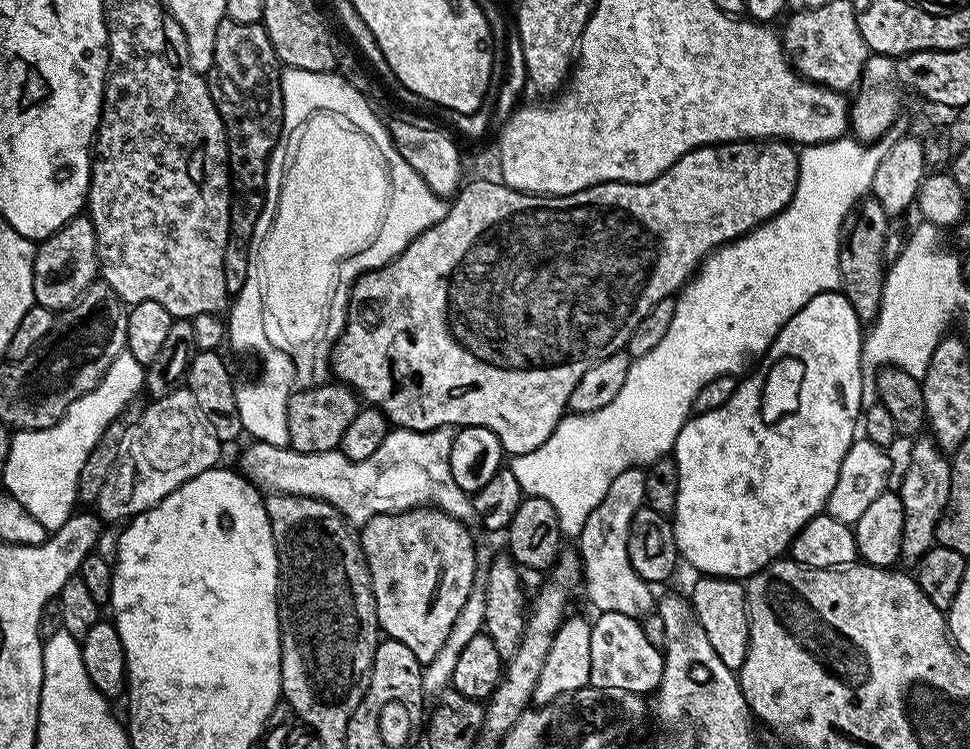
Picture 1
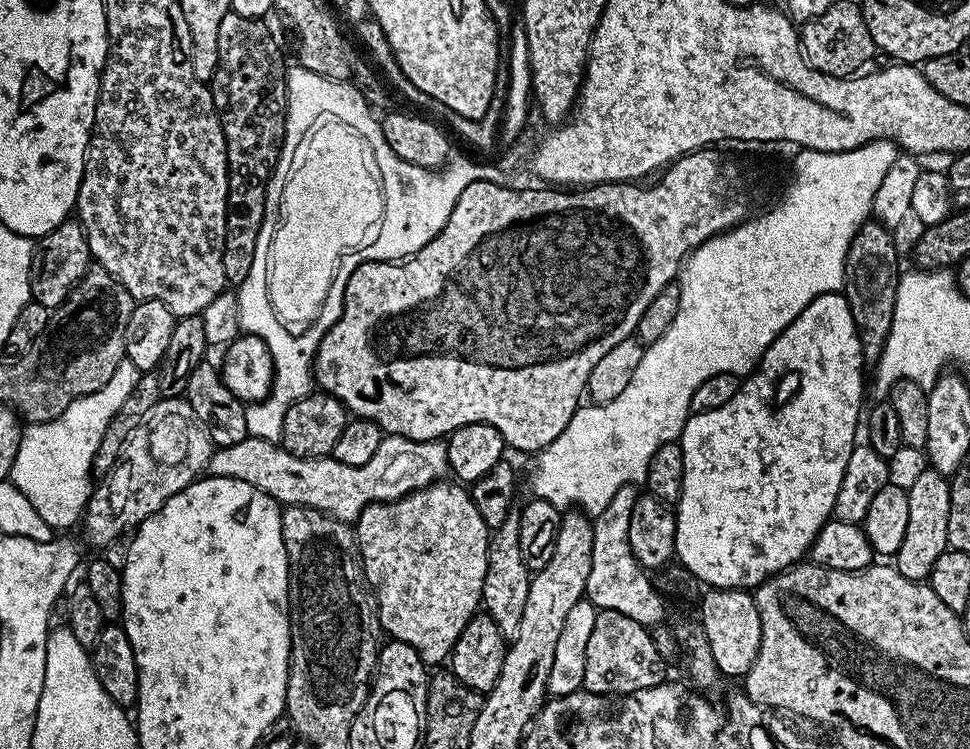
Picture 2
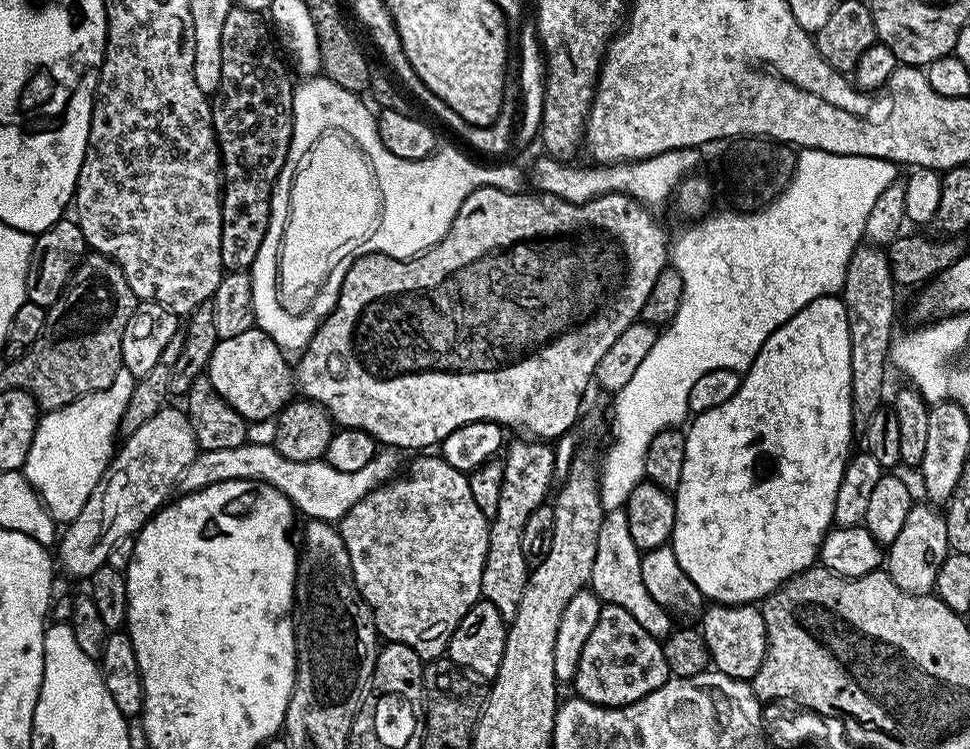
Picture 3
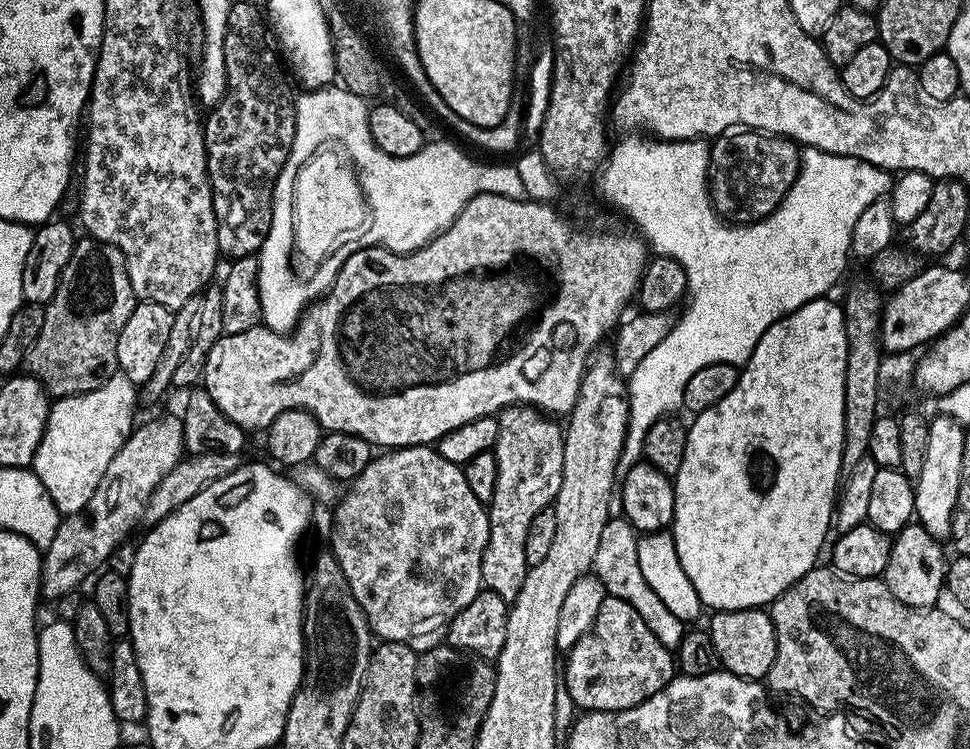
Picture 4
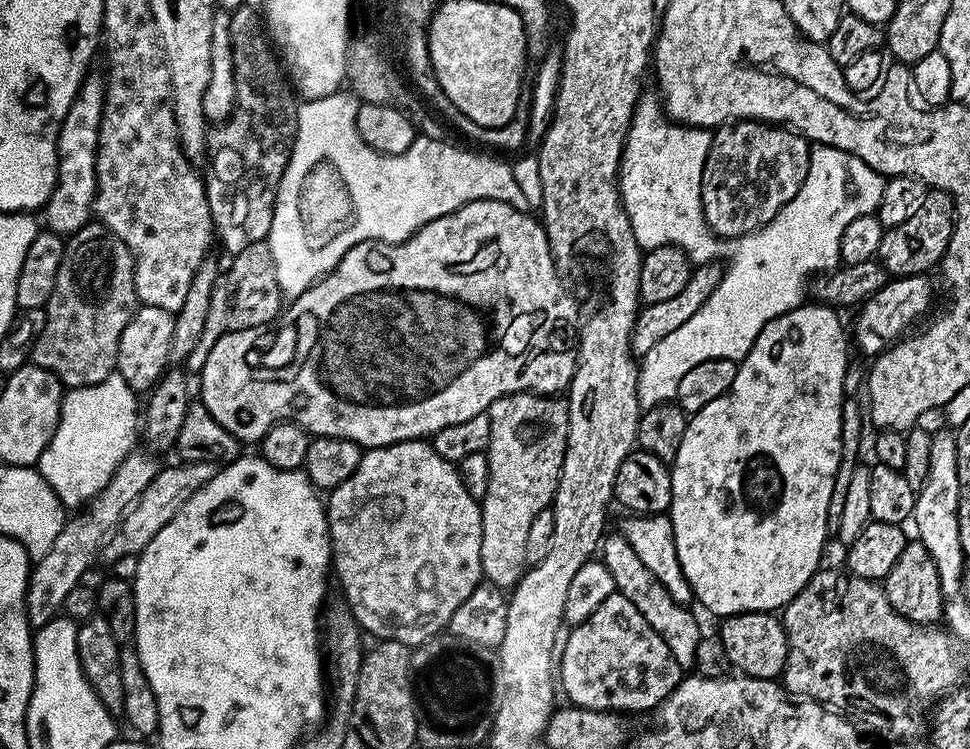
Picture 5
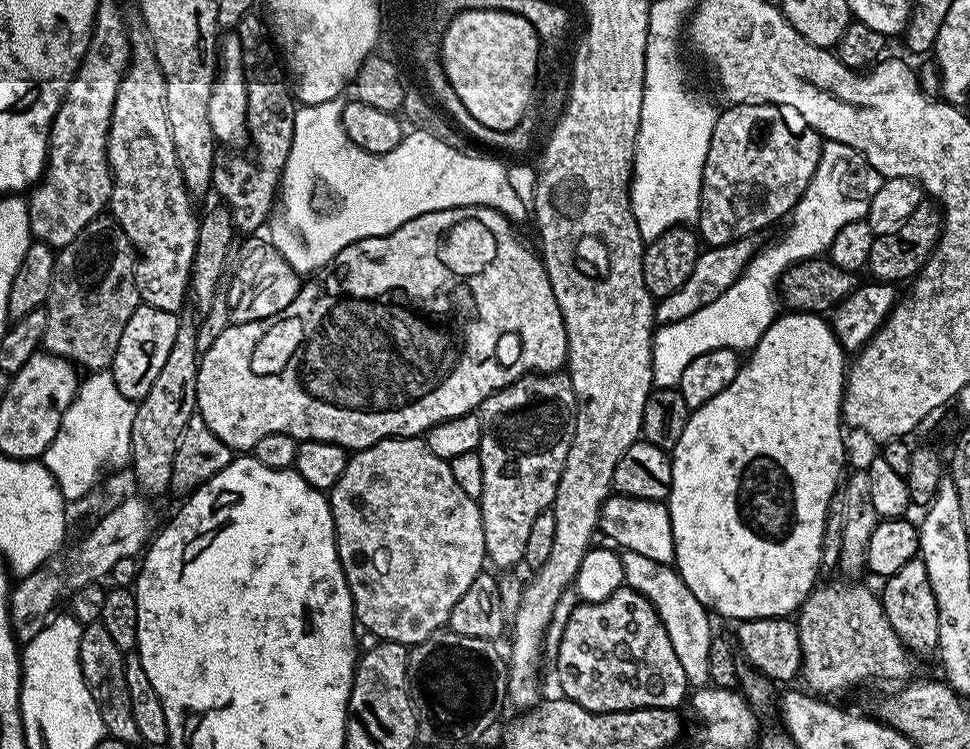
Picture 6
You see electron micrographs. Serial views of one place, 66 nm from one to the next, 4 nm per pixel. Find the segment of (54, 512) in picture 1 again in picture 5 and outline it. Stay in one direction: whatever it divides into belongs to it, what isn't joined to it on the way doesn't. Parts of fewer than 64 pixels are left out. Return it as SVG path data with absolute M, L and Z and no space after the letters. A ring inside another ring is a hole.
M119 371L109 374L102 382L94 386L70 388L65 391L64 401L60 407L60 421L54 430L54 438L40 455L38 471L40 477L54 490L65 509L76 510L87 505L103 488L108 485L110 478L118 470L120 463L133 451L132 444L138 440L138 404L136 408L137 393L120 376Z

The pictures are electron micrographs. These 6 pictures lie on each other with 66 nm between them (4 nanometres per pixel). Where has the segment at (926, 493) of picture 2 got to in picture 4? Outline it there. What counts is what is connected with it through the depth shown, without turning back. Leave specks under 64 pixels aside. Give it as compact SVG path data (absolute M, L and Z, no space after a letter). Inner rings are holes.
M918 522L906 525L903 530L895 533L890 562L886 562L886 570L882 577L884 584L907 608L931 608L939 605L940 592L945 591L944 573L946 571L945 545L935 540Z

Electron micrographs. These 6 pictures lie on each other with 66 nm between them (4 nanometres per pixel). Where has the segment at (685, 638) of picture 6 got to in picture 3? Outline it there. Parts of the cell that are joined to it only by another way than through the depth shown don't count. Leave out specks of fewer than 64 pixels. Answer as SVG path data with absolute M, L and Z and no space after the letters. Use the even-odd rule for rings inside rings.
M627 511L605 512L604 521L598 530L598 550L594 554L594 566L592 567L590 588L604 604L622 606L622 610L626 610L642 625L642 630L646 630L651 636L664 638L673 631L674 624L672 623L674 623L674 620L666 609L662 606L658 606L658 602L654 602L650 590L646 590L646 582L642 582L641 555L640 549L634 546L634 538L630 538Z

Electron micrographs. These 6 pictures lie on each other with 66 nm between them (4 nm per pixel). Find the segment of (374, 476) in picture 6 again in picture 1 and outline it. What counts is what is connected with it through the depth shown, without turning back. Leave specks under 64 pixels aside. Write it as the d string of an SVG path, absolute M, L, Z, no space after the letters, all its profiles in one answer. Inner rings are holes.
M435 506L412 508L409 512L393 512L387 516L370 518L359 529L360 545L370 570L372 593L381 633L387 639L402 642L418 658L420 665L430 663L448 638L450 628L466 600L470 598L476 580L476 544L468 533L469 525L455 520Z

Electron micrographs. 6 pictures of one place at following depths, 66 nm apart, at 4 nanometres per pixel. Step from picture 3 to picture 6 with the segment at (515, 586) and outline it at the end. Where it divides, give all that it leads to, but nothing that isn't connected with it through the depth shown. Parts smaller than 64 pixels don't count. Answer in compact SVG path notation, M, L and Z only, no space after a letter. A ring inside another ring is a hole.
M563 371L551 374L525 374L505 388L498 388L484 399L478 409L482 422L482 438L479 453L482 462L482 494L479 498L484 550L500 570L512 570L523 561L526 541L534 518L549 511L556 496L562 470L566 466L566 454L570 454L570 442L576 425L576 395L572 379Z

